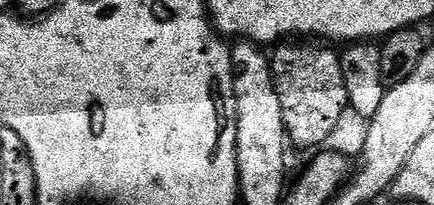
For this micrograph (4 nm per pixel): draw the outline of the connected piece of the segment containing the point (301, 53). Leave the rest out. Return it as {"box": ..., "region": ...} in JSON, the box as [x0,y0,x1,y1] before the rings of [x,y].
{"box":[270,42,348,149],"region":[[[282,42],[273,49],[270,56],[276,94],[280,94],[280,111],[284,114],[286,138],[293,147],[295,144],[298,148],[321,149],[325,145],[322,143],[337,130],[342,115],[347,115],[348,86],[344,86],[342,58],[337,51],[333,52],[330,48],[333,47],[322,42]]]}

